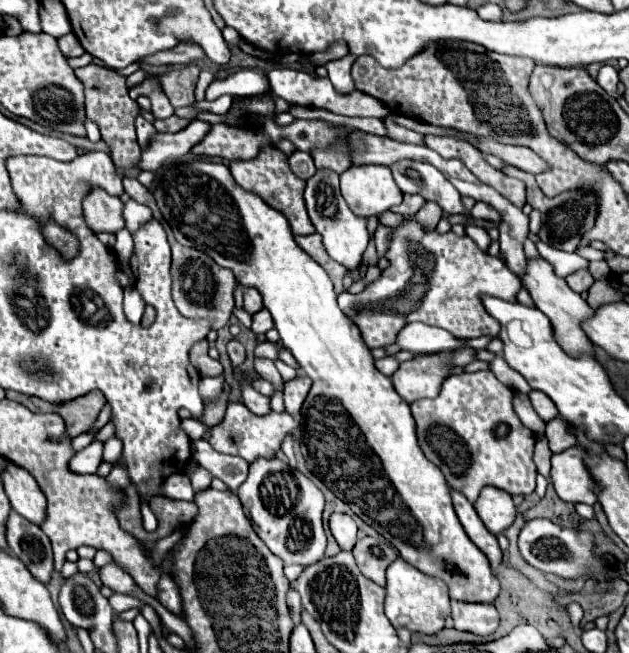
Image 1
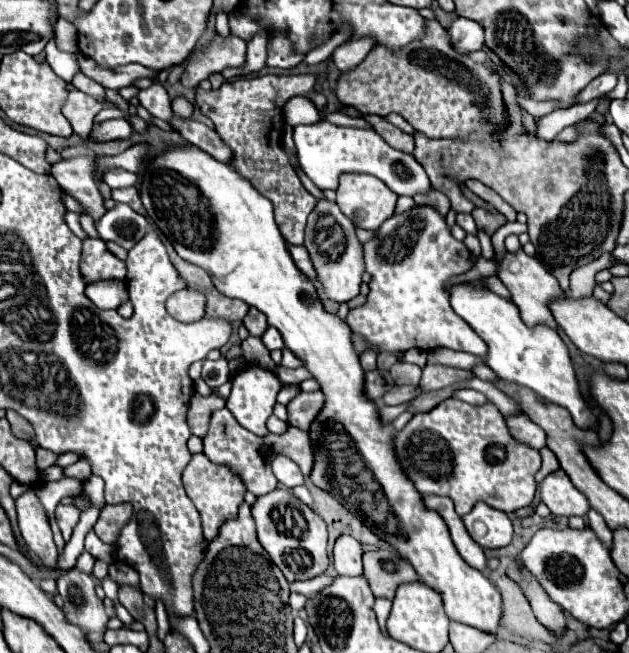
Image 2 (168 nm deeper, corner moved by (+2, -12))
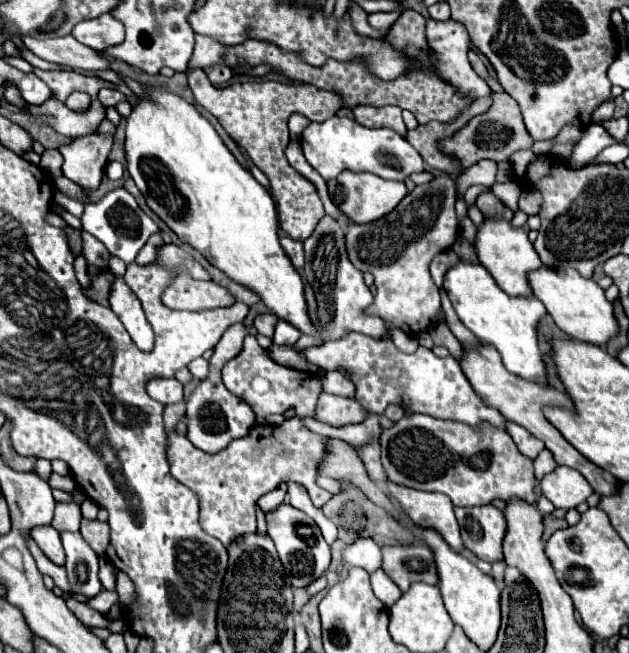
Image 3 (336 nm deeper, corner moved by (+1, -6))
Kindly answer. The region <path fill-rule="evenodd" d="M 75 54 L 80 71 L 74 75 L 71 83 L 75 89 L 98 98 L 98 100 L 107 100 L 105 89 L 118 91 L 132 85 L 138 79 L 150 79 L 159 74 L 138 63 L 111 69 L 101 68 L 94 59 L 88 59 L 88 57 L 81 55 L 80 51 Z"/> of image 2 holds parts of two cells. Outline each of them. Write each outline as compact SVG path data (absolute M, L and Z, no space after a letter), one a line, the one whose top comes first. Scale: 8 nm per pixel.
M80 51L75 54L80 71L88 78L98 82L103 86L103 89L118 91L121 88L132 85L138 79L150 79L159 74L138 63L126 64L111 69L101 68L94 59L88 59L88 57L81 55Z
M79 71L74 75L71 83L74 85L75 89L81 90L85 94L98 98L98 100L107 100L103 86L91 78L88 78L88 76L84 75L82 71Z

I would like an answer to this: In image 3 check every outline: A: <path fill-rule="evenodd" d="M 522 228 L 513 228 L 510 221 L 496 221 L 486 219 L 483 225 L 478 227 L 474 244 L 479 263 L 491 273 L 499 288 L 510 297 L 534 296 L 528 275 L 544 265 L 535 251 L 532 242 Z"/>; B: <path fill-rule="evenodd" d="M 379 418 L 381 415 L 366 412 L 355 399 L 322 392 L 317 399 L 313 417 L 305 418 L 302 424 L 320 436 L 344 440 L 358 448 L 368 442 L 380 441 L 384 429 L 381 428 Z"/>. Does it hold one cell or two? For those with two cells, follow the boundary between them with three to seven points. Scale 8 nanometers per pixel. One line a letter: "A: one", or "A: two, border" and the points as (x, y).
A: one
B: two, border (367, 412), (362, 420), (342, 426), (334, 426), (312, 417)

